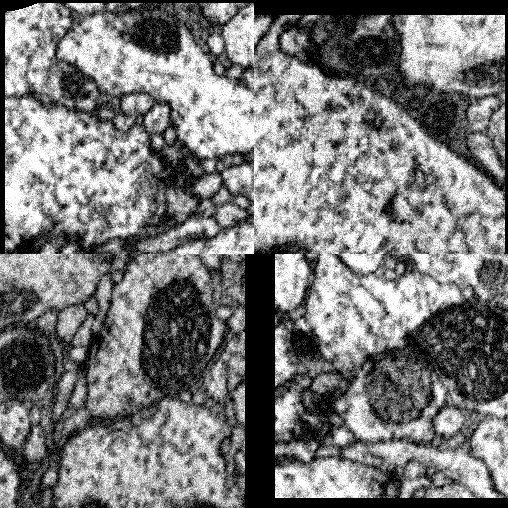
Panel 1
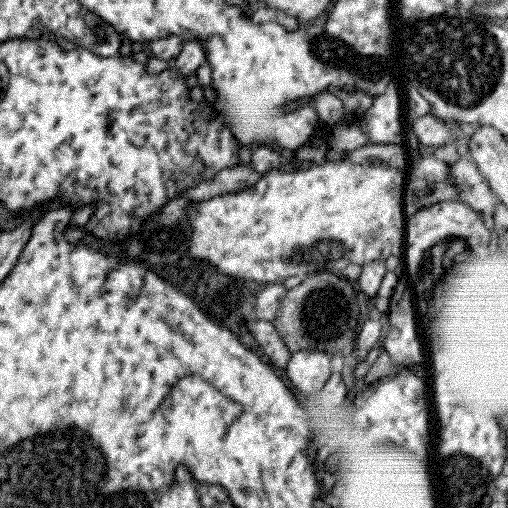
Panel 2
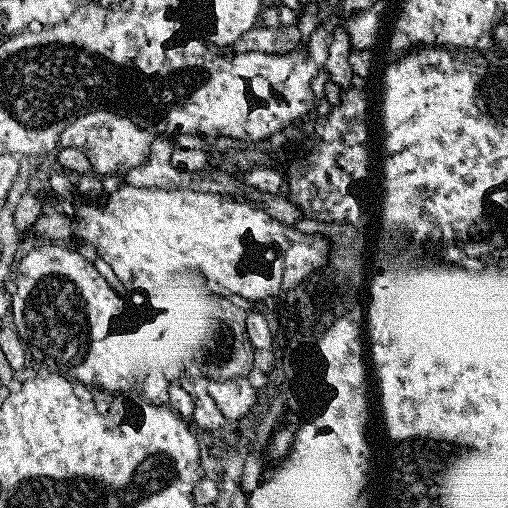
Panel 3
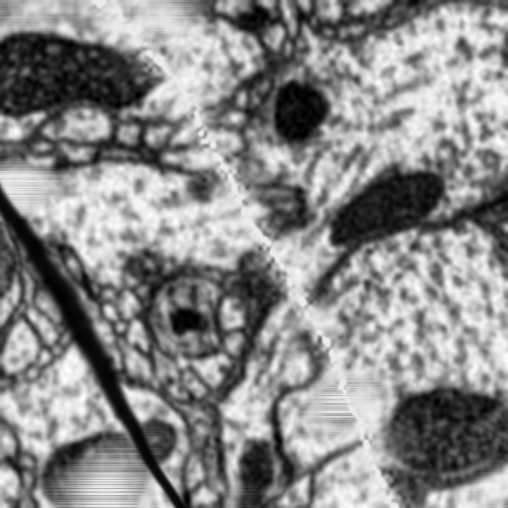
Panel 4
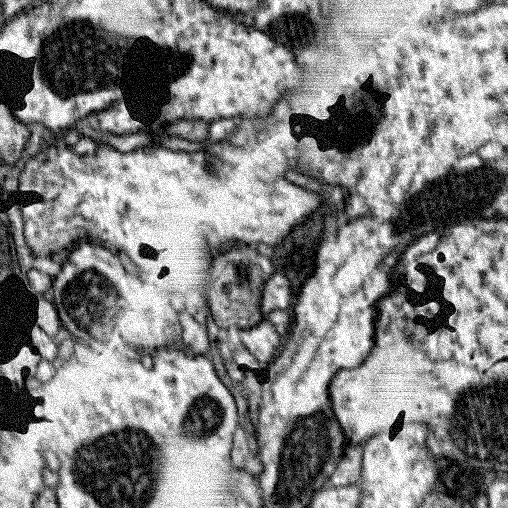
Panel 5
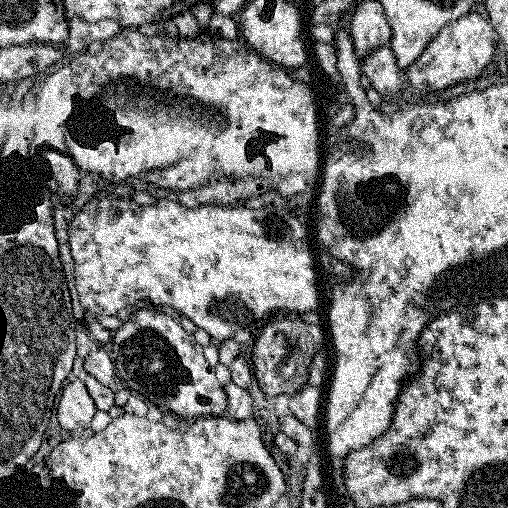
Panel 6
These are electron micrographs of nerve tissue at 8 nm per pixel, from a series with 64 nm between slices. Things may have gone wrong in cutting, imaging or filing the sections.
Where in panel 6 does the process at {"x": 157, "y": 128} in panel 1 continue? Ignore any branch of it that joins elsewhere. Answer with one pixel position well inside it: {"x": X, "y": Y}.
{"x": 369, "y": 31}

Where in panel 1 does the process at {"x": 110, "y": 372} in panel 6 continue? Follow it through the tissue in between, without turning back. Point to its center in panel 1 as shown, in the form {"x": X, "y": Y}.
{"x": 214, "y": 383}

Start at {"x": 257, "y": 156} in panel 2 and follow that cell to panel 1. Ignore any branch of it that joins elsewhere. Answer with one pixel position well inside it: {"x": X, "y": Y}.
{"x": 228, "y": 215}

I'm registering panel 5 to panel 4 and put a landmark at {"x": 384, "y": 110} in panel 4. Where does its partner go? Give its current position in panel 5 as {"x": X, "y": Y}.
{"x": 436, "y": 109}

